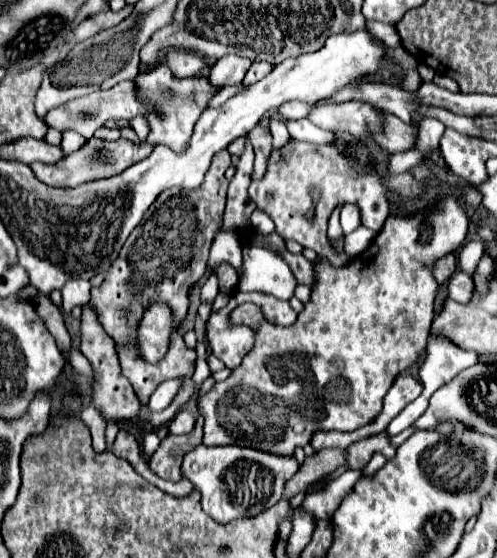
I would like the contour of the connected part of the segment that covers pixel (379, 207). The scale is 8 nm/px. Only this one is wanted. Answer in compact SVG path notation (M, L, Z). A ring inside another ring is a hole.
M291 139L281 151L273 151L265 179L251 181L249 185L249 197L261 211L265 211L273 219L275 233L279 233L283 239L293 239L303 247L313 249L319 257L329 259L333 267L345 267L349 259L335 259L335 249L327 239L327 219L331 211L337 205L355 203L361 207L363 225L379 231L389 217L389 203L385 199L385 193L387 189L375 175L359 175L357 171L353 171L349 161L343 159L335 147L323 147L321 151L321 147L295 139ZM311 187L319 187L321 195L319 201L311 203L311 207L315 207L315 219L313 223L307 223L305 213L311 209L307 193Z

